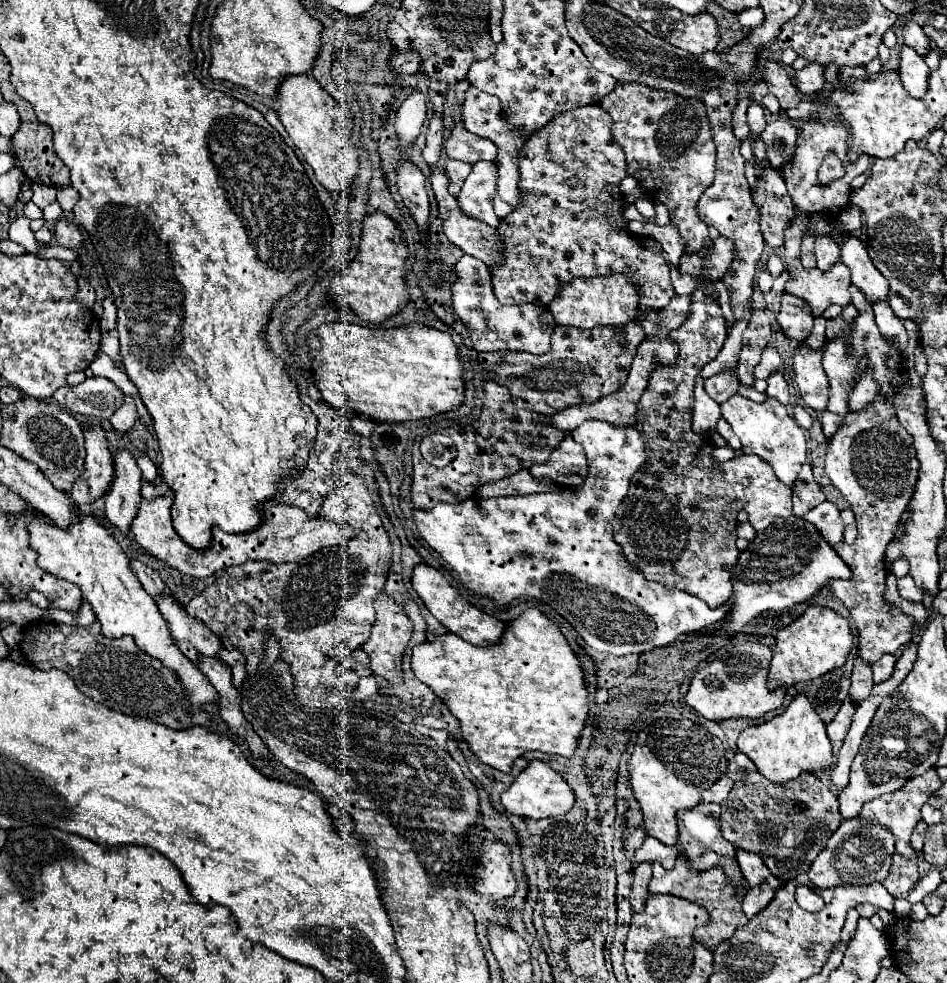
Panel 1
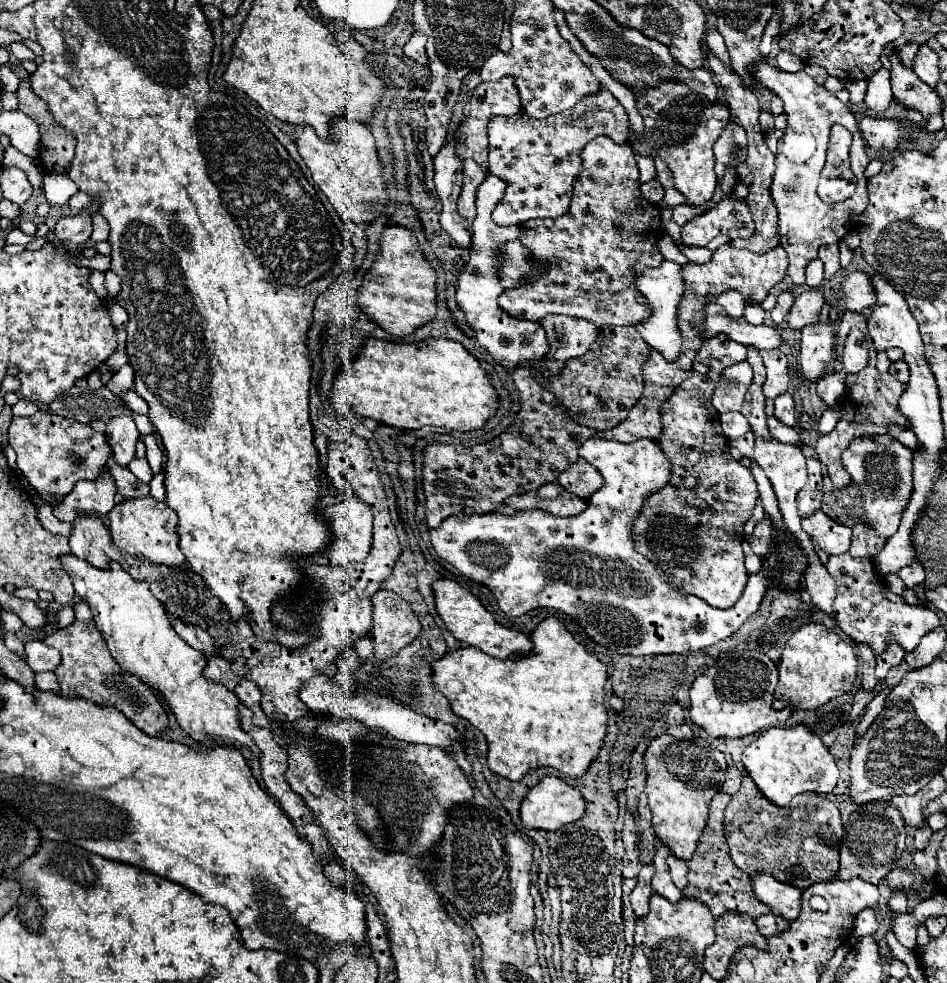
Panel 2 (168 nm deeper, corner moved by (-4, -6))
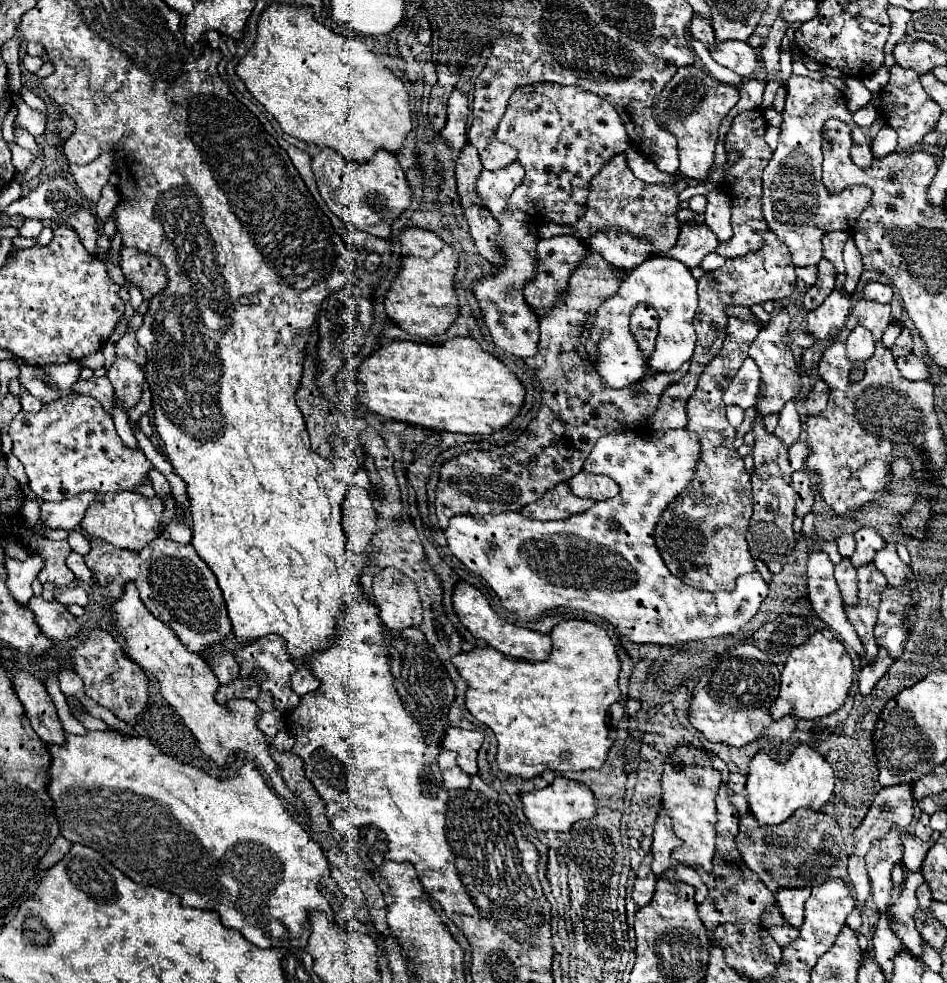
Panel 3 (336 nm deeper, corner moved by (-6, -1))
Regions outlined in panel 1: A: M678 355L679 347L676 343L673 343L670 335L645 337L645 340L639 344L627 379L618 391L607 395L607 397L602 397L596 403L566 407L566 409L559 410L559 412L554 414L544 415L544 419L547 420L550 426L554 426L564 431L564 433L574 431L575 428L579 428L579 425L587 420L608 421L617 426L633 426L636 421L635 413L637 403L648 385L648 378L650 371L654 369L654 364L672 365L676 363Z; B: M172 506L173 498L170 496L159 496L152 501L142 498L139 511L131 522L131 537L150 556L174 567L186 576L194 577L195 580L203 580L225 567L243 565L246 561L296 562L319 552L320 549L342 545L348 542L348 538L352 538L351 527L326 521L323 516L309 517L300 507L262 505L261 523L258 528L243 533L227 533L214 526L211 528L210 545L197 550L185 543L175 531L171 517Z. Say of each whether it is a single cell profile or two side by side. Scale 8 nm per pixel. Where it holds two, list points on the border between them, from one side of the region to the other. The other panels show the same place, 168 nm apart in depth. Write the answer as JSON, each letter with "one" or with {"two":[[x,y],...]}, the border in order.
{"A":"one","B":"one"}

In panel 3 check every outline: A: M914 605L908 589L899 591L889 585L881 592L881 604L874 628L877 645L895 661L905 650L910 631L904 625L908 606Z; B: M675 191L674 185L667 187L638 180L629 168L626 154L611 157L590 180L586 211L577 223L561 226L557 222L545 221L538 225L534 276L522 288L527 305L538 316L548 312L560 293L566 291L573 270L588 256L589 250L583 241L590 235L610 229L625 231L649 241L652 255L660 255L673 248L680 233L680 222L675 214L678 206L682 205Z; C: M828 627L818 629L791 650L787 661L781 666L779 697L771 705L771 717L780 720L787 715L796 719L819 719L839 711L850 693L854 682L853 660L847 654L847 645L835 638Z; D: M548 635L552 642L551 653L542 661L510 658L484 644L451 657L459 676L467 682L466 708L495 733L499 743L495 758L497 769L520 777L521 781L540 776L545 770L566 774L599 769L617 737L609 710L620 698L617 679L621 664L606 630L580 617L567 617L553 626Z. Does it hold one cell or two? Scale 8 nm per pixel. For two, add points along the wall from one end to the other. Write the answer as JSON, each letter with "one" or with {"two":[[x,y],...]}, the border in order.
{"A":"one","B":{"two":[[539,239],[566,234],[572,235],[582,242]]},"C":"one","D":"one"}

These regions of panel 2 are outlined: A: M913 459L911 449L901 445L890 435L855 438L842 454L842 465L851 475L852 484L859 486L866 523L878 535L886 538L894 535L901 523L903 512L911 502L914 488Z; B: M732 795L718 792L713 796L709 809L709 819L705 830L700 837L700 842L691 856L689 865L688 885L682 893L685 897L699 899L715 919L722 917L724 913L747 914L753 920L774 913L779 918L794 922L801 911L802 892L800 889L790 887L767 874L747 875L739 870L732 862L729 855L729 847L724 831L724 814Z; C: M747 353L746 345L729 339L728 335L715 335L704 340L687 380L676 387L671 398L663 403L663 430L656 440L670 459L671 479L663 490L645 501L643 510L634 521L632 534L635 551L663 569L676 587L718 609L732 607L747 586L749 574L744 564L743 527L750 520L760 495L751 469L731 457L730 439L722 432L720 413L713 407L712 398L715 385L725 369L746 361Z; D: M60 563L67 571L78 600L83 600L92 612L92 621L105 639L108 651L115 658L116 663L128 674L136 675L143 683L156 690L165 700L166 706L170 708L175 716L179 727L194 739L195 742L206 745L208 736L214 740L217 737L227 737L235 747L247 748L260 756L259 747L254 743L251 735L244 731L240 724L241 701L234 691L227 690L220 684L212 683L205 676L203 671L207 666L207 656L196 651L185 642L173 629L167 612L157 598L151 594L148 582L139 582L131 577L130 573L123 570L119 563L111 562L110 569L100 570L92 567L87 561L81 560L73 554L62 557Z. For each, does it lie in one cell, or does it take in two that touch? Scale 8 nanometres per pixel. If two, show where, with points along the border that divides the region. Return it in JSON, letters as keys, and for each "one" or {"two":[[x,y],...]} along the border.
{"A":"one","B":{"two":[[752,876],[751,884],[754,894],[772,912]]},"C":"one","D":"one"}

